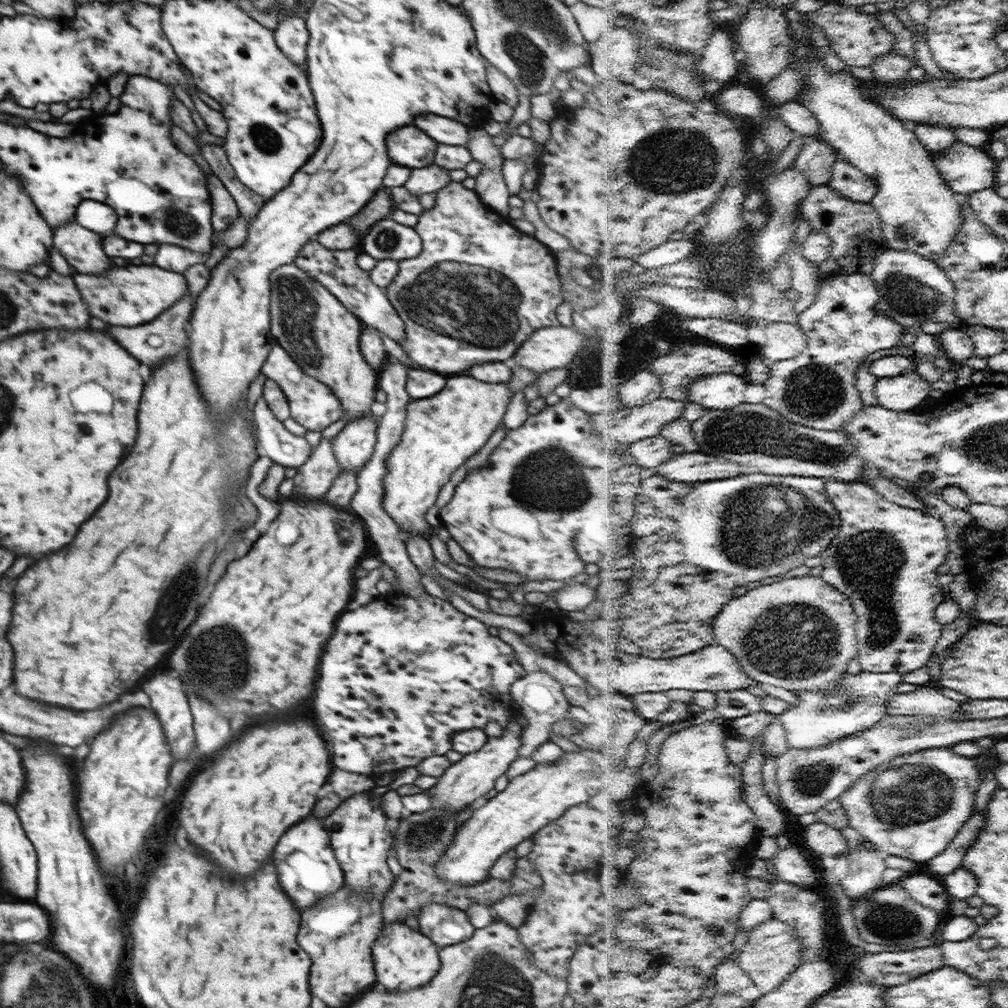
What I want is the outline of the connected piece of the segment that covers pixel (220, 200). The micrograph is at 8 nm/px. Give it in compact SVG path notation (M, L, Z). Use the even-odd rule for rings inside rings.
M206 165L203 166L213 208L211 224L215 230L214 233L216 233L216 231L226 230L230 227L240 214L235 200L229 190L226 190L223 182L216 175L210 173Z

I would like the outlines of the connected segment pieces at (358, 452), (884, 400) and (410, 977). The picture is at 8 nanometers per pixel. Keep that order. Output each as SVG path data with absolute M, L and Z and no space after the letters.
M367 414L362 419L348 420L342 431L332 439L334 457L341 472L360 470L372 457L376 447L377 428L380 417Z
M919 372L879 378L876 385L879 404L890 410L913 411L933 394L932 383Z
M404 922L384 924L372 945L376 980L388 990L412 990L424 986L440 971L439 951L430 938L411 930Z

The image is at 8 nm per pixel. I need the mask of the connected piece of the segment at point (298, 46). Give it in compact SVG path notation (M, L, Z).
M285 16L274 31L274 38L278 48L302 70L307 70L307 46L309 30L306 18L299 16Z

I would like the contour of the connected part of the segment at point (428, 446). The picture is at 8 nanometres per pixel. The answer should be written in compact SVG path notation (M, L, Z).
M462 374L447 379L444 388L438 394L430 398L410 400L405 410L406 422L404 422L402 440L390 452L390 458L386 461L387 473L383 478L383 509L399 526L403 537L406 536L406 532L414 532L422 536L430 534L432 526L426 520L426 512L434 505L441 488L451 480L454 471L462 467L490 441L490 437L502 423L506 406L513 395L507 382L498 384L482 382Z

